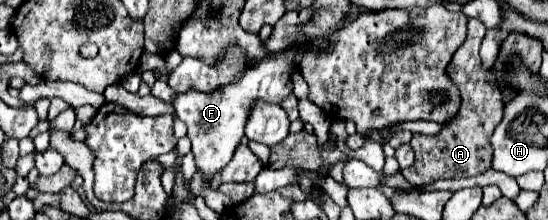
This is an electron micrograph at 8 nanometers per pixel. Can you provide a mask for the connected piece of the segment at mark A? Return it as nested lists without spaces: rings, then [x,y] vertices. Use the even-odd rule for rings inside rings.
[[[470,18],[468,36],[448,64],[448,78],[460,90],[460,108],[456,116],[448,118],[436,136],[414,134],[410,140],[410,146],[416,152],[416,160],[410,168],[404,168],[402,174],[412,186],[430,186],[440,178],[478,176],[492,168],[490,136],[504,116],[504,102],[494,72],[482,66],[480,40],[484,40],[484,30],[486,28],[480,24],[480,20]]]

